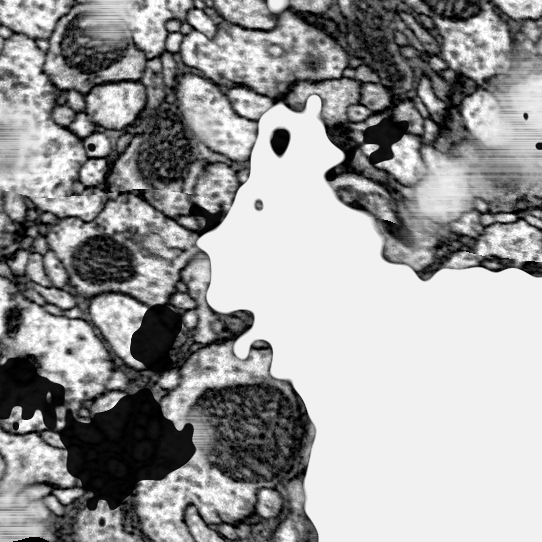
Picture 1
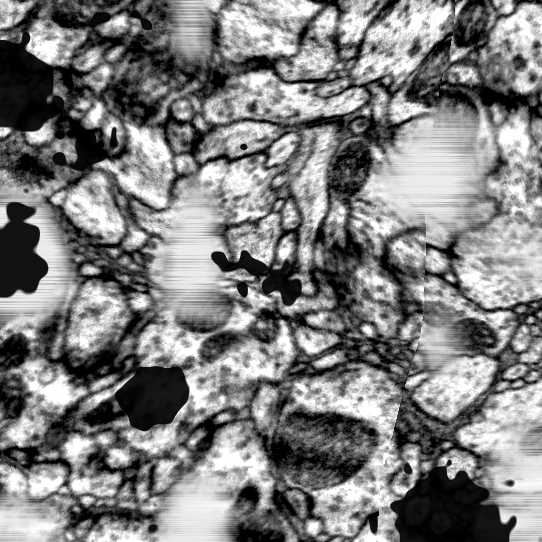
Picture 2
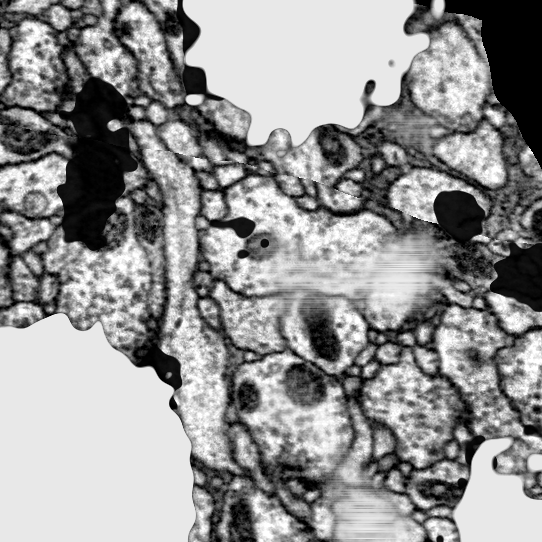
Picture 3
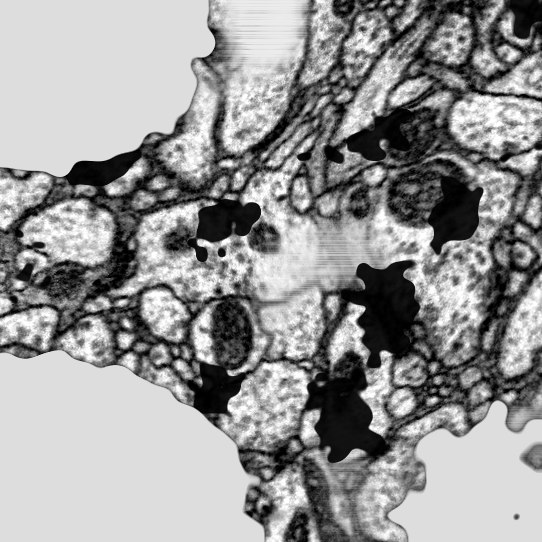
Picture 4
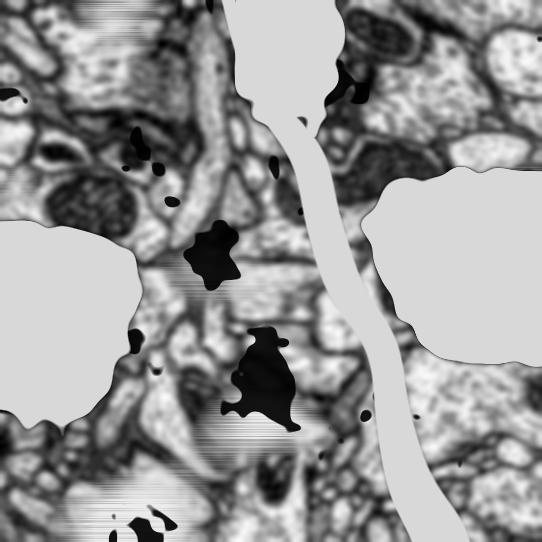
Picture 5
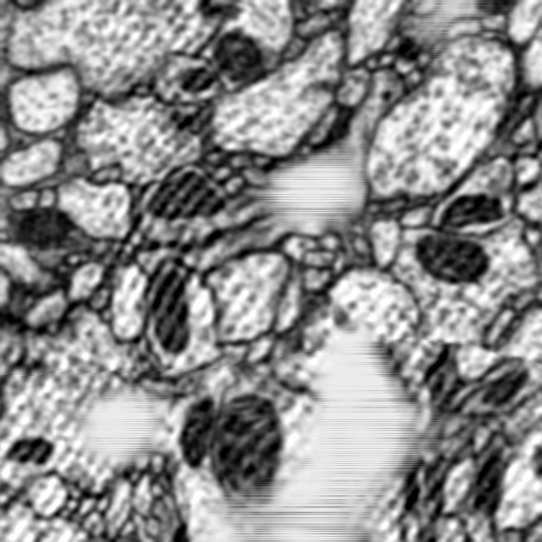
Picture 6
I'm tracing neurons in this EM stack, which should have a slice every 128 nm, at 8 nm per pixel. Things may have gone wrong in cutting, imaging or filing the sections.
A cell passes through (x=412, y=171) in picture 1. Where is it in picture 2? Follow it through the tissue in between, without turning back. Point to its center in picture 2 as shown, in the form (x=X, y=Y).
(x=168, y=60)

